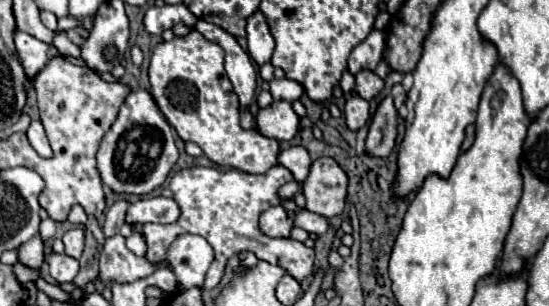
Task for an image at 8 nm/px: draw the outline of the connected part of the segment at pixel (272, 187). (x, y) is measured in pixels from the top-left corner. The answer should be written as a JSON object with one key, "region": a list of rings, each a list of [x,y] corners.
{"region":[[[275,164],[265,174],[247,174],[241,170],[219,170],[219,168],[185,168],[177,172],[169,188],[173,190],[173,198],[180,207],[181,214],[177,222],[173,224],[145,224],[143,236],[147,242],[147,260],[165,260],[165,254],[169,250],[169,244],[181,236],[181,234],[199,234],[203,236],[211,248],[215,250],[215,260],[207,272],[205,288],[215,288],[219,280],[223,278],[227,260],[239,252],[253,252],[259,260],[267,260],[269,264],[281,266],[287,274],[291,274],[297,282],[313,274],[313,262],[315,262],[315,250],[307,248],[303,242],[291,240],[291,238],[269,238],[259,228],[259,216],[269,206],[283,204],[285,200],[279,196],[279,188],[293,180],[293,174],[281,166]]]}

